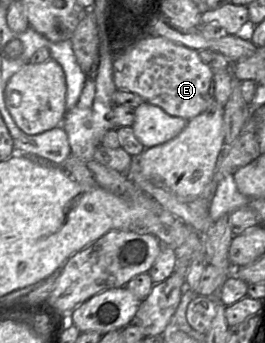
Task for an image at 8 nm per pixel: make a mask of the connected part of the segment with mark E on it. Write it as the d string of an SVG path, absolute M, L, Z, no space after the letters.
M130 34L128 44L116 58L113 57L113 81L116 89L138 94L145 102L186 120L201 114L215 102L213 71L201 60L198 51L160 36Z

